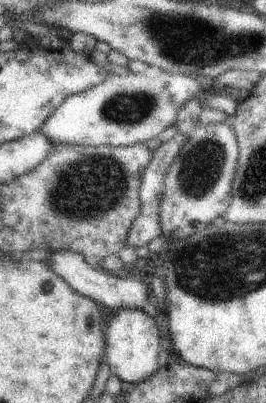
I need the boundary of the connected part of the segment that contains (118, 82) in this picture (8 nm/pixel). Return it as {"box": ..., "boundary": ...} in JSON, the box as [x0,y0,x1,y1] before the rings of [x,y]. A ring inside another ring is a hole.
{"box":[40,66,206,147],"boundary":[[[149,66],[143,72],[128,73],[126,76],[111,73],[102,85],[97,85],[68,98],[40,131],[44,131],[54,141],[55,146],[64,145],[64,143],[85,145],[86,147],[98,147],[104,144],[130,147],[146,144],[160,136],[170,135],[178,123],[180,109],[196,97],[206,97],[198,76],[175,74],[160,66]]]}

